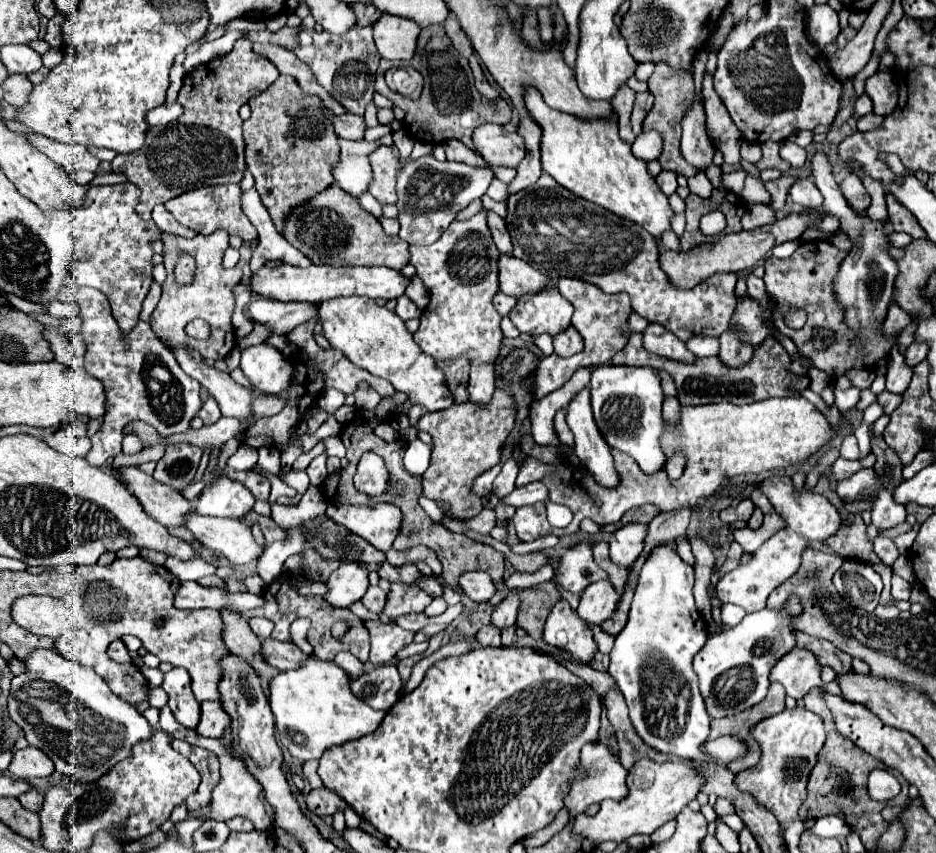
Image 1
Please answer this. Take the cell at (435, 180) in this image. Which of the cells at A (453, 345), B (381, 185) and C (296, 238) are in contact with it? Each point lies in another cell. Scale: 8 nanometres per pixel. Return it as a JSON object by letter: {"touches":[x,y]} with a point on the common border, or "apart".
{"A":{"touches":[435,241]},"B":{"touches":[395,181]},"C":{"touches":[403,239]}}

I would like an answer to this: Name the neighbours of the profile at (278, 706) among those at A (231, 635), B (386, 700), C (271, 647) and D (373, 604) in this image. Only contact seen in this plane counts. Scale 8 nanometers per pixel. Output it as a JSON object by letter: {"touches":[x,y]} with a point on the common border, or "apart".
{"A":{"touches":[271,679]},"B":{"touches":[363,701]},"C":{"touches":[294,668]},"D":"apart"}

